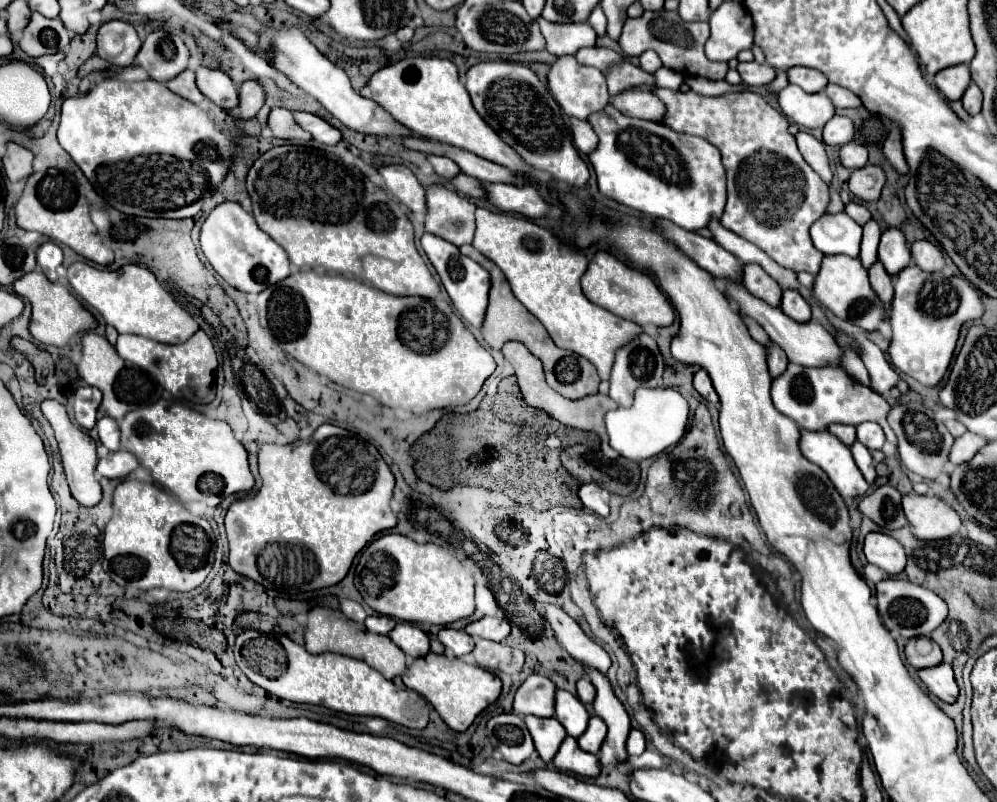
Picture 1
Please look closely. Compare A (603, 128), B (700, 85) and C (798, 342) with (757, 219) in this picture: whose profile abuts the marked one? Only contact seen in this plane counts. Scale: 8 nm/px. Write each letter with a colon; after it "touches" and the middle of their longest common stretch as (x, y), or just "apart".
A: touches (713, 146)
B: touches (717, 95)
C: apart

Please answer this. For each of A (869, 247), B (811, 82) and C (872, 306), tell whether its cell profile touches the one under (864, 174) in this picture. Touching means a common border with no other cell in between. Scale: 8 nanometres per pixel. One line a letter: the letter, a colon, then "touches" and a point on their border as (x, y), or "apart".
A: apart
B: apart
C: apart

